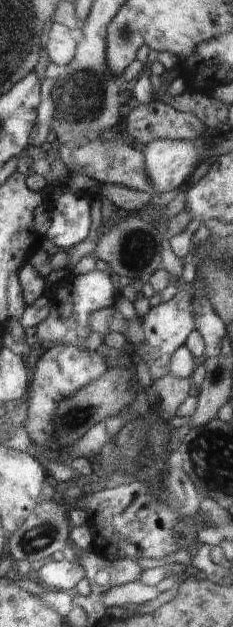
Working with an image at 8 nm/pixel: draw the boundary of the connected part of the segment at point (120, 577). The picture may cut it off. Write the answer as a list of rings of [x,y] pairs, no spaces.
[[[76,549],[76,551],[78,564],[85,570],[85,576],[90,583],[91,593],[86,600],[94,604],[100,604],[106,591],[111,588],[138,580],[146,569],[146,562],[138,566],[136,562],[126,559],[104,560],[102,555],[92,550]]]

